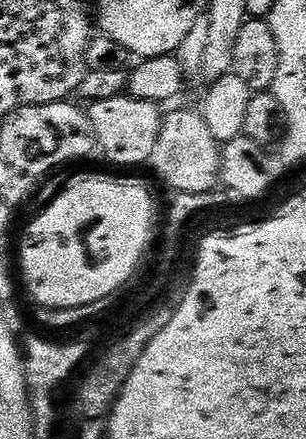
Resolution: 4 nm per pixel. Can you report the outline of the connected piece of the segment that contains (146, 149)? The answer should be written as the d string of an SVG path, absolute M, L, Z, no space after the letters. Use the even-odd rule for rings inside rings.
M124 94L94 103L86 115L99 153L102 152L112 163L136 166L155 157L163 121L162 110L157 103ZM138 106L142 106L142 110L138 110Z

